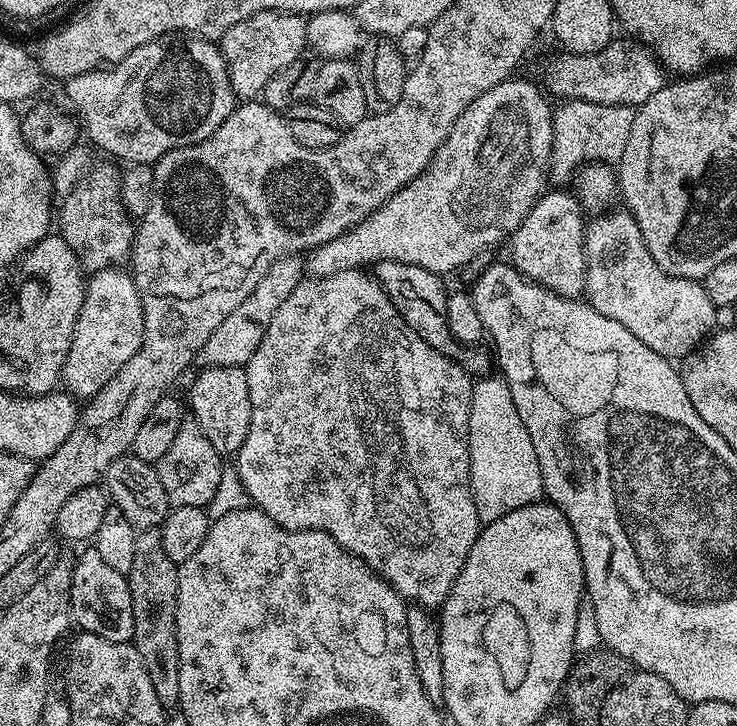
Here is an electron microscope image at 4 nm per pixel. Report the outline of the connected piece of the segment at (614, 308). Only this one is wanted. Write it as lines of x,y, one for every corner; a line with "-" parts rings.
605,210
593,215
587,221
584,230
586,302
591,308
598,310
598,314
606,314
606,318
614,318
614,322
622,322
622,326
626,326
626,330
630,330
630,334
634,334
634,338
638,338
638,342
646,342
646,346
650,346
650,350
662,354
670,361
683,361
684,357
699,348
717,327
717,306
714,302
710,302
710,294
706,294
701,281
678,278
661,270
658,262
654,262
654,258
642,238
642,230
631,212
627,210
612,211

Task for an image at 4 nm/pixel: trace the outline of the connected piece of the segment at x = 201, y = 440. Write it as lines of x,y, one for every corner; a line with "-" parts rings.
186,418
170,450
162,454
162,458
156,461
154,467
158,478
162,478
162,487
166,489
166,498
172,508
198,506
207,509
210,498
214,498
214,493
218,490
218,482
222,482
222,470
226,464
220,452
210,446
210,438
206,438
198,421

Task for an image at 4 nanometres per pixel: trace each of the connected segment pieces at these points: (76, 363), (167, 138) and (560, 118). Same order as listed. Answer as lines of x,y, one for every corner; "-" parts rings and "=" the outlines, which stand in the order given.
117,266
91,273
84,289
82,310
74,326
74,338
66,354
63,387
77,398
96,396
98,390
102,390
102,386
106,386
106,382
110,382
110,378
114,378
114,374
118,374
118,370
138,354
143,333
142,302
131,271
=
169,34
138,46
110,70
87,72
63,81
67,111
78,121
83,135
89,136
104,152
125,165
156,163
162,154
210,138
238,106
233,94
224,55
213,41
191,34
=
566,100
563,101
559,105
561,108
557,107
552,114
552,125
554,126
554,142
552,143
552,163
550,165
550,176
551,179
554,181
557,180
557,185
564,186
564,184
573,179
580,171
581,168
584,167
585,164
610,164
613,166
619,165
620,159
622,158
622,153
626,150
626,141
630,138
630,130
634,130
634,118
636,117
636,108
630,107
627,108
626,106
622,106
621,104
615,104
614,106
602,106
598,102
582,102
581,100

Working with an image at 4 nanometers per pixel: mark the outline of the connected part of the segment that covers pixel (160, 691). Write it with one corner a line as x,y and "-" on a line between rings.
141,528
134,538
134,566
126,573
130,586
130,606
134,606
134,634
131,643
136,645
150,674
150,683
154,685
154,694
165,709
172,710
179,705
178,690
178,638
176,637
176,607
178,606
177,564
170,562
166,550
162,547
162,534
159,528

